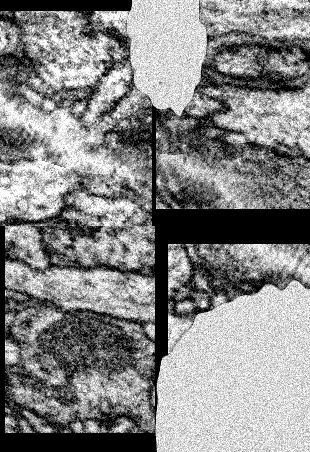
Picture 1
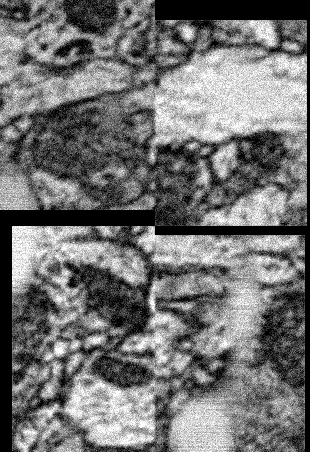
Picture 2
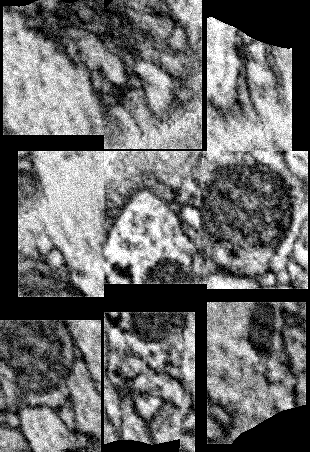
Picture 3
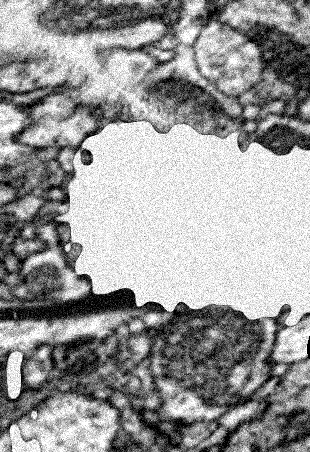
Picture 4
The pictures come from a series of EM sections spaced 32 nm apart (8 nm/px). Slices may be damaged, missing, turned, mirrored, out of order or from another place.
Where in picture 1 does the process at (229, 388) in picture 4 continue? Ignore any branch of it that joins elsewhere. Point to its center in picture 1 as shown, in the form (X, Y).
(85, 366)

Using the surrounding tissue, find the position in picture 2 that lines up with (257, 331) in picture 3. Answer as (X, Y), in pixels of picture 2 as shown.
(117, 376)

